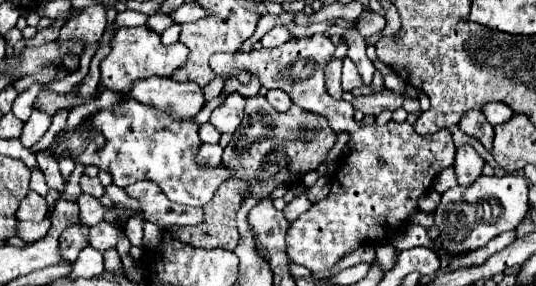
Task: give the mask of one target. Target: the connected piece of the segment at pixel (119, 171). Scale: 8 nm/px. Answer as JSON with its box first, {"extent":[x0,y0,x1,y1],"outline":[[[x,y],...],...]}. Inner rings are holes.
{"extent":[47,97,233,207],"outline":[[[127,97],[123,103],[101,109],[91,115],[87,121],[77,125],[75,129],[59,133],[59,137],[47,149],[55,159],[71,157],[81,165],[95,165],[113,177],[113,185],[127,187],[137,181],[153,181],[159,189],[175,203],[203,207],[211,201],[213,193],[219,189],[223,181],[233,177],[233,169],[217,167],[203,169],[197,165],[197,151],[201,147],[199,125],[193,119],[175,119],[167,111],[159,111],[153,107],[145,107],[139,101]],[[93,127],[105,137],[105,145],[97,147],[93,137],[89,137],[83,129]]]}

